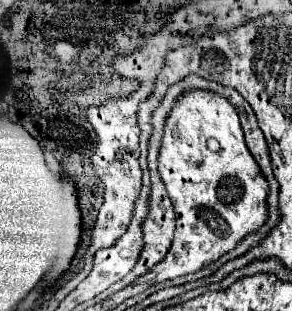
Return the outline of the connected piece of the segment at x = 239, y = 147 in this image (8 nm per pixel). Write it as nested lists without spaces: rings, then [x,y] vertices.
[[[190,91],[176,101],[166,121],[158,169],[168,189],[168,195],[174,201],[178,225],[166,259],[154,267],[152,277],[140,277],[132,285],[134,293],[140,293],[138,289],[146,289],[166,279],[176,279],[188,273],[196,273],[198,269],[218,261],[222,255],[232,251],[246,235],[258,231],[268,221],[268,189],[270,189],[268,181],[246,147],[236,109],[228,101],[224,101],[224,97],[212,91]]]

